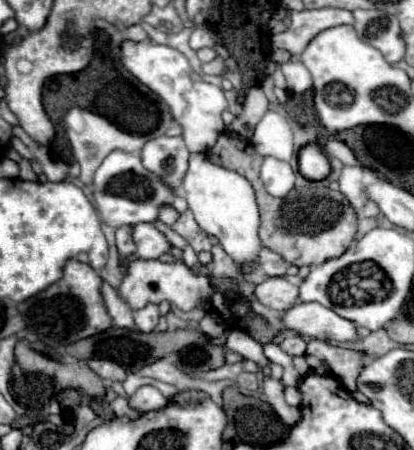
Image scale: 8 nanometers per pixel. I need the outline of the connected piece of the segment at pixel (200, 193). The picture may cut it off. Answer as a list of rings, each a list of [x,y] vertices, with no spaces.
[[[194,153],[190,157],[186,177],[178,187],[178,195],[188,201],[188,207],[192,209],[198,225],[208,235],[214,235],[218,239],[220,247],[232,257],[232,261],[238,267],[240,265],[258,267],[258,253],[262,249],[262,241],[258,237],[260,227],[258,205],[254,199],[252,185],[242,175],[210,163],[202,153]]]

